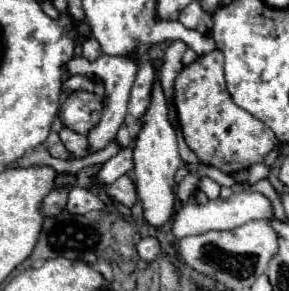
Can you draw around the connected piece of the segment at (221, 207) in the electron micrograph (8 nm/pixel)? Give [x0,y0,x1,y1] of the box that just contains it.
[172,190,272,240]

